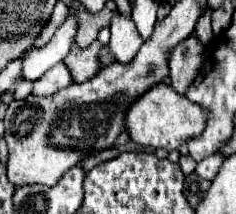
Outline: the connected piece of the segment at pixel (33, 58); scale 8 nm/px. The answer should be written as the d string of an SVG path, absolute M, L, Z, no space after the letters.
M68 17L44 47L34 47L26 51L26 55L22 57L22 77L26 81L36 81L50 67L60 63L70 51L74 35L76 35L76 19Z

